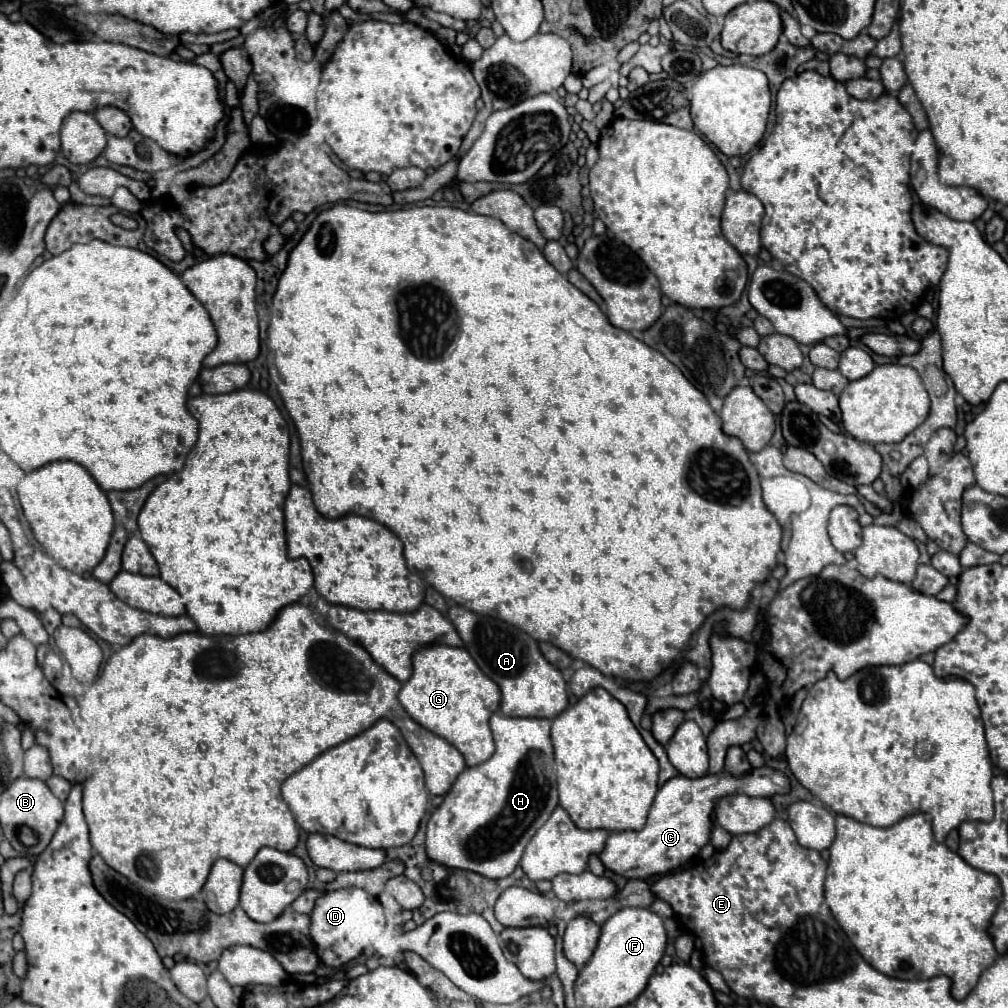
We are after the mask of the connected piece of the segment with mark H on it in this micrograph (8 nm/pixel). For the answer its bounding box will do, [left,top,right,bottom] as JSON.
[425,713,557,879]

